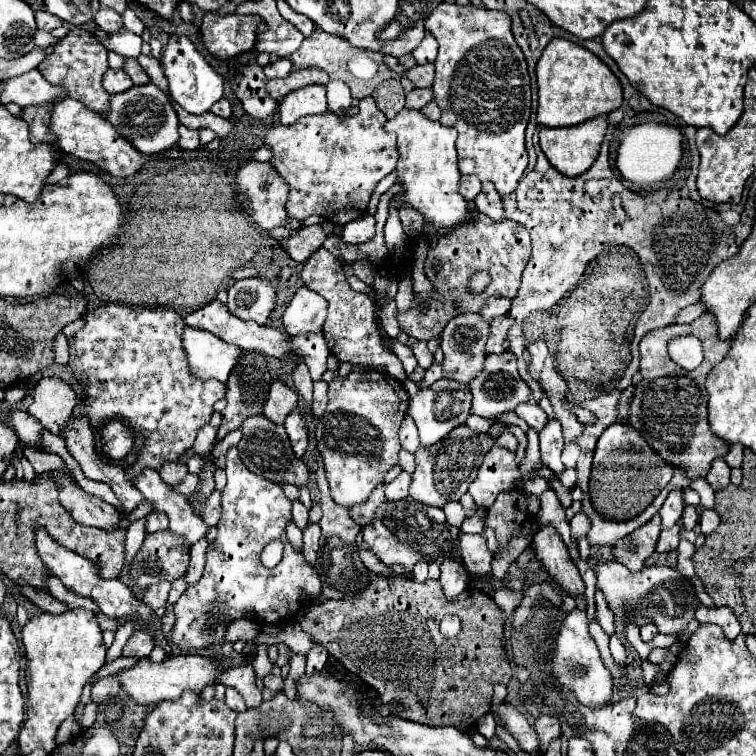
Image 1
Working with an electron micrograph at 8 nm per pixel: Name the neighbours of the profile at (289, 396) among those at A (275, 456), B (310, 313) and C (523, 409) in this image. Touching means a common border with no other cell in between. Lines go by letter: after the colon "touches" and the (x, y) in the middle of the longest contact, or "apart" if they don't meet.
A: touches (271, 420)
B: apart
C: apart

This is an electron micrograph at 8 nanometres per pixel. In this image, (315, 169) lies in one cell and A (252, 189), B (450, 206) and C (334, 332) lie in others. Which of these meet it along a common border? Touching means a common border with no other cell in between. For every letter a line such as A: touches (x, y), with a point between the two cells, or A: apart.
A: touches (287, 186)
B: touches (395, 143)
C: apart

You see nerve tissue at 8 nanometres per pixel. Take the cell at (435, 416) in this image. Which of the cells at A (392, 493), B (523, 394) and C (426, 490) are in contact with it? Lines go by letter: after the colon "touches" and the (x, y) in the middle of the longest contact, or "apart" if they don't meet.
A: apart
B: touches (471, 399)
C: touches (443, 438)

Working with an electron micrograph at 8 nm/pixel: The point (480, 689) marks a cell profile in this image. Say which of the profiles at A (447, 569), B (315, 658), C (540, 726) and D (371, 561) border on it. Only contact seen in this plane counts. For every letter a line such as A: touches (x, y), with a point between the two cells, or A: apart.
A: touches (444, 594)
B: touches (325, 648)
C: apart
D: touches (385, 577)

